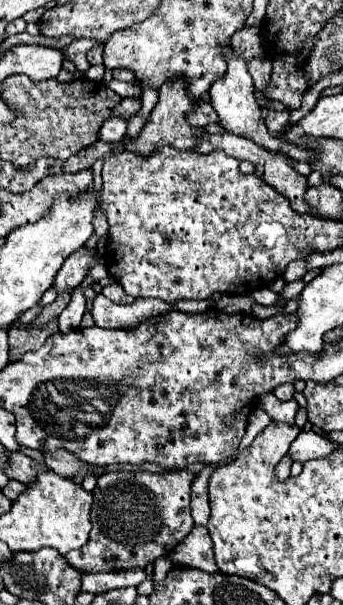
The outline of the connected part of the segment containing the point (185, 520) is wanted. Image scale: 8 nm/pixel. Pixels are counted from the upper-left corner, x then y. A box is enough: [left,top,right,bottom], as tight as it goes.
[64,471,194,573]

